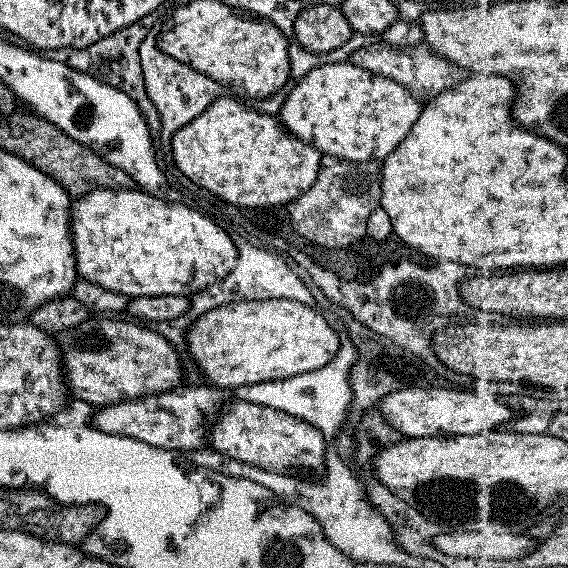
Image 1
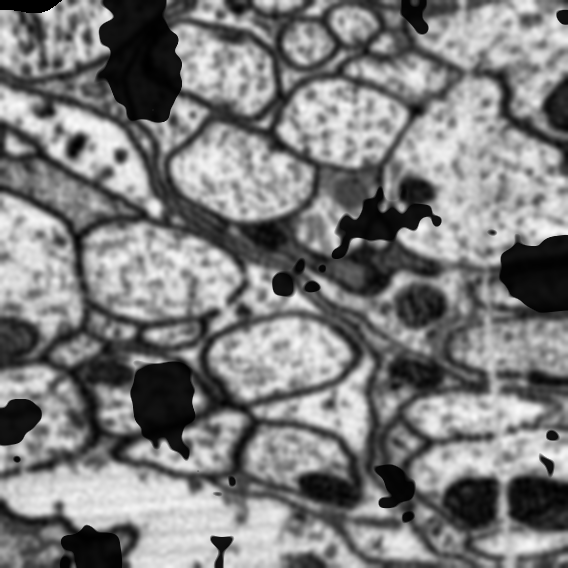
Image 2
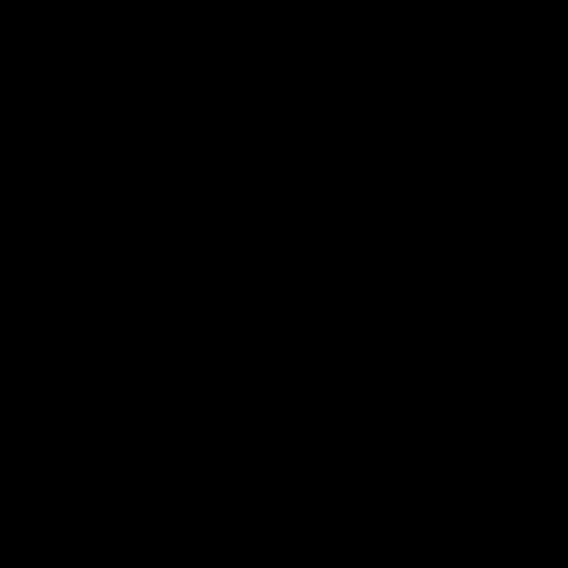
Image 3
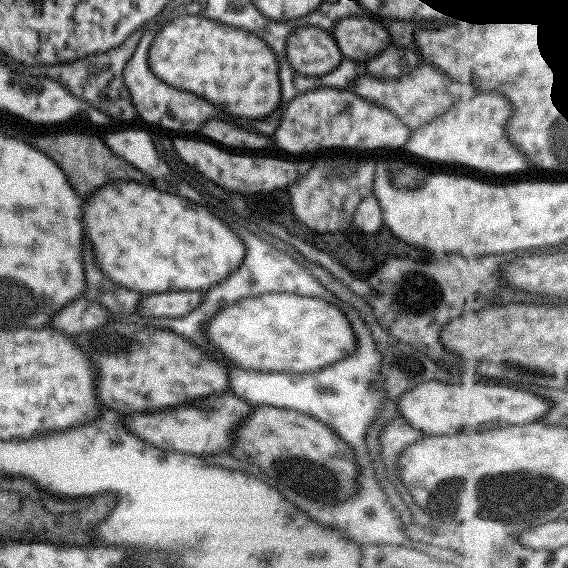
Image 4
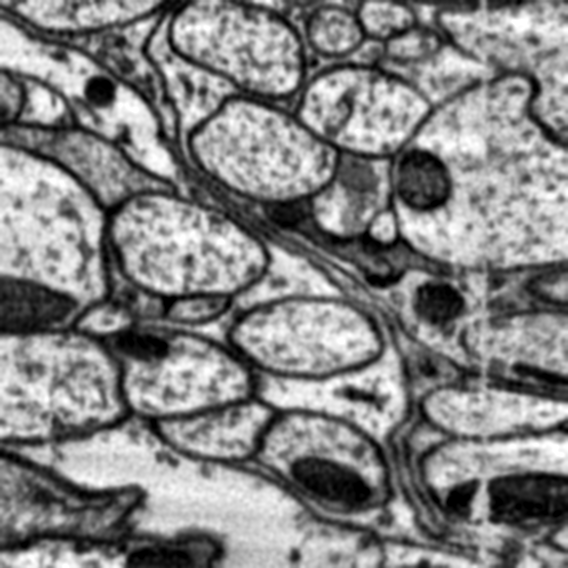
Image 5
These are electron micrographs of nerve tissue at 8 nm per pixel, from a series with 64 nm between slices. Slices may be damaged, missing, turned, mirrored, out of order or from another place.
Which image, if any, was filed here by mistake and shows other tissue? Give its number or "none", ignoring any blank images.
none

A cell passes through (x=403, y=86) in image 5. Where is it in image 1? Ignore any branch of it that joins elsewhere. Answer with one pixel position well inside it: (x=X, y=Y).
(x=344, y=111)

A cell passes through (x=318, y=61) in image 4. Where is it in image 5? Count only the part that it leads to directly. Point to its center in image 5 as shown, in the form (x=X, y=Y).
(x=331, y=31)

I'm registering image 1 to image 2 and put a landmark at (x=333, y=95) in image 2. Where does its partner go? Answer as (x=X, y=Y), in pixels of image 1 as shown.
(x=347, y=83)

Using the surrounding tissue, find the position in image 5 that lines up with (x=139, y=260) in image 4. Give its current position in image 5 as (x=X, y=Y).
(x=154, y=265)

